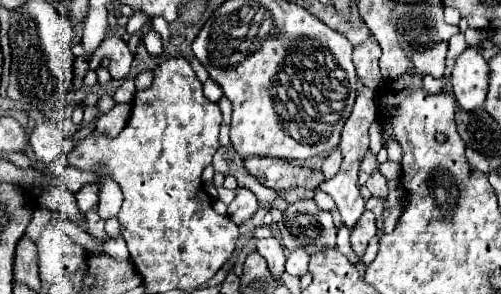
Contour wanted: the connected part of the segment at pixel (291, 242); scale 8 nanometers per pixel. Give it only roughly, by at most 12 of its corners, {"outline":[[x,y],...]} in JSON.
{"outline":[[290,202],[278,220],[282,246],[308,254],[336,246],[332,214]]}

